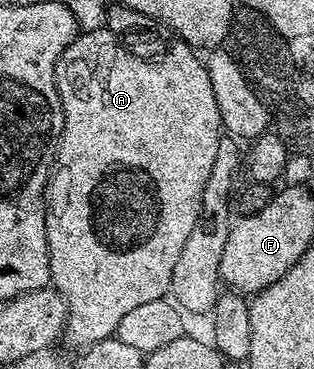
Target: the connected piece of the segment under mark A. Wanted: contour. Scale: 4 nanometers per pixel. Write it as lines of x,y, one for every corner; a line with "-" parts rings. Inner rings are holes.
107,27
91,32
82,32
60,54
54,67
54,81
58,87
58,97
62,103
62,139
58,142
56,163
46,182
46,233
50,251
50,284
54,291
61,292
66,300
66,326
64,340
77,350
109,340
117,333
120,318
129,314
135,306
144,302
156,302
169,293
172,270
184,251
184,242
192,234
192,226
200,222
202,195
208,174
212,174
212,162
216,159
216,146
224,136
220,110
209,81
208,70
203,57
185,42
174,42
162,55
153,60
132,54

